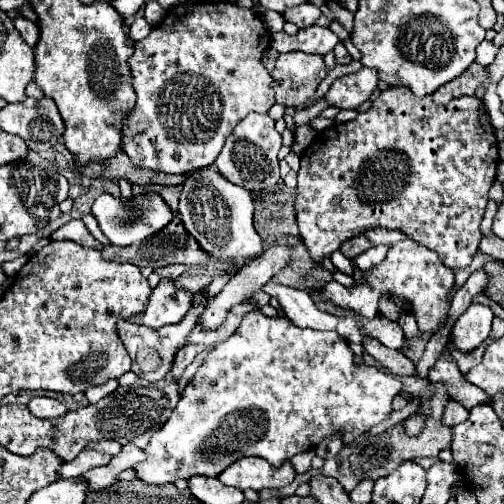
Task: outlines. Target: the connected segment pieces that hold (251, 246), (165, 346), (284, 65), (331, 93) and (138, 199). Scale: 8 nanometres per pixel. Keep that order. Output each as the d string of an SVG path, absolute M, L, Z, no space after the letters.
M206 166L190 172L182 184L178 214L186 230L200 242L200 246L230 264L230 268L240 268L246 258L258 256L262 252L262 240L252 226L252 194L230 180L226 180L218 170Z
M203 300L197 306L192 306L190 312L184 316L184 320L180 324L174 324L174 326L164 326L164 328L158 328L156 332L148 330L148 328L140 328L138 324L132 324L128 320L120 320L117 323L117 331L132 358L132 372L138 376L138 378L144 378L148 382L158 382L158 380L164 380L164 376L170 372L172 364L174 364L174 358L178 354L180 348L186 346L186 338L188 334L194 330L194 324L196 320L203 314L208 300Z
M288 52L278 56L270 74L274 78L272 88L276 92L276 102L288 110L296 110L316 94L316 88L326 78L328 70L324 56Z
M362 68L356 74L338 78L328 90L326 98L338 108L358 108L378 88L378 72L374 68Z
M142 192L140 196L130 196L128 202L124 202L122 198L114 198L112 194L102 194L96 198L96 202L92 206L92 214L98 220L100 230L106 234L106 238L114 246L128 246L128 244L140 242L140 240L160 232L174 220L174 212L162 200L162 196L156 192Z

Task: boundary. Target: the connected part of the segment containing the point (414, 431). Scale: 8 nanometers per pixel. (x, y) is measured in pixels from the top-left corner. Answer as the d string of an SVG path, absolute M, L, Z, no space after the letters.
M414 412L414 414L410 414L408 418L404 418L400 424L402 424L402 428L404 428L404 432L408 434L408 436L418 436L422 430L424 430L424 424L426 424L426 414L424 412Z

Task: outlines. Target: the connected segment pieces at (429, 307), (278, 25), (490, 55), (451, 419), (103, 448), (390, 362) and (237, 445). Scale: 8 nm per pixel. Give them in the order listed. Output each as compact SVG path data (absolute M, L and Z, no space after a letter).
M404 238L402 242L396 242L388 250L384 262L364 272L362 282L354 284L352 288L344 288L342 284L330 282L324 286L324 296L332 300L336 306L352 308L356 314L368 320L380 316L382 296L396 296L408 304L408 312L416 318L420 330L438 332L448 322L452 290L454 290L454 270L442 264L434 250L418 244L412 238Z
M271 10L266 11L263 14L263 21L267 21L267 28L272 29L273 32L278 32L283 29L284 18L282 14Z
M488 40L480 42L480 44L478 44L478 48L476 48L476 52L478 52L476 62L484 64L484 66L492 64L492 62L494 62L494 56L496 56L496 50L498 50L498 48L496 48L492 42L488 42Z
M448 400L446 408L444 408L444 416L442 416L442 424L452 428L460 422L468 420L468 410L462 404L456 404L456 400Z
M100 440L100 444L90 444L88 448L94 448L94 450L100 450L100 452L106 452L110 456L118 456L120 450L122 450L122 444L116 442L116 440Z
M366 336L364 342L362 342L364 350L380 364L384 366L388 372L392 374L398 374L398 376L414 376L416 374L416 366L410 358L406 358L400 350L392 350L392 348L386 348L384 344L380 344L380 340L372 338L372 336Z
M252 310L244 316L244 320L240 322L240 326L236 328L236 332L220 342L214 350L210 350L210 354L206 356L204 364L198 368L198 372L194 374L194 380L182 390L180 394L180 402L174 408L172 416L166 420L166 424L152 436L150 444L144 448L144 452L148 454L148 458L144 462L140 462L134 470L138 470L138 478L148 482L148 484L166 484L166 482L174 482L176 478L190 478L190 476L218 476L224 468L228 468L232 462L244 458L244 456L260 456L264 460L268 460L274 466L280 466L284 460L292 458L298 452L310 450L314 448L322 438L334 434L334 432L346 432L346 440L344 444L350 444L356 436L368 432L372 426L376 426L378 422L382 422L390 412L392 412L392 400L394 396L398 396L402 392L402 382L398 378L394 378L392 374L384 374L382 370L374 368L374 366L366 366L366 364L356 364L352 350L348 346L346 340L342 340L336 332L320 332L320 330L312 330L312 328L296 328L286 316L276 316L276 318L266 318L260 310Z

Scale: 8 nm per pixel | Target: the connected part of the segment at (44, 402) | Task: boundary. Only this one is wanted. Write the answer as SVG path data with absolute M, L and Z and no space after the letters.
M36 396L28 402L28 408L34 412L34 416L38 418L58 418L68 414L68 408L64 402L54 400L54 398L46 398L46 396Z

